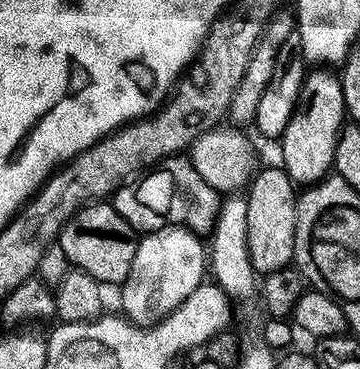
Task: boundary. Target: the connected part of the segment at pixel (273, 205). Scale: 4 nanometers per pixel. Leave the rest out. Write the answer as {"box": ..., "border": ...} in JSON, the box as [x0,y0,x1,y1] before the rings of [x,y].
{"box":[246,167,298,275],"border":[[[283,167],[263,169],[261,168],[252,177],[250,188],[246,193],[248,198],[246,237],[250,251],[250,263],[256,268],[257,274],[267,275],[279,269],[289,268],[297,256],[296,198],[298,189]]]}

